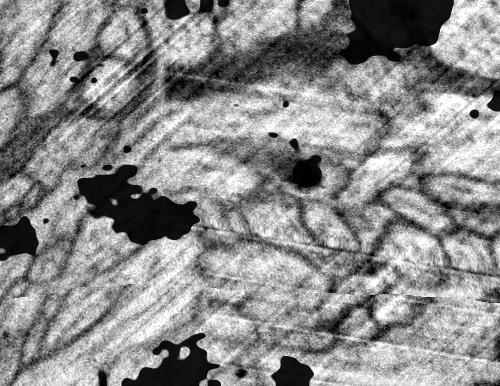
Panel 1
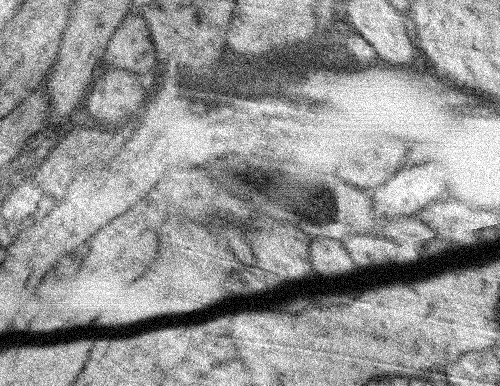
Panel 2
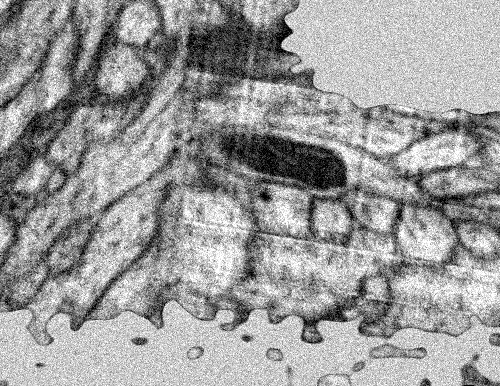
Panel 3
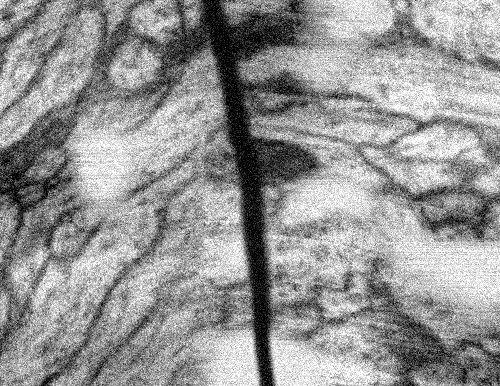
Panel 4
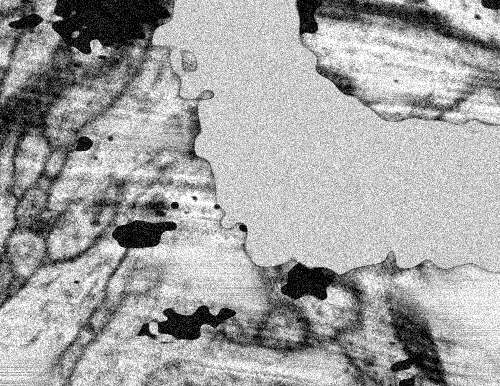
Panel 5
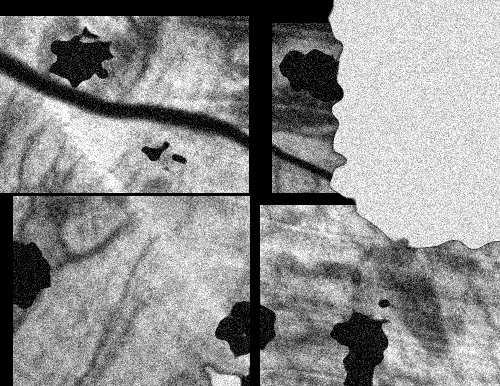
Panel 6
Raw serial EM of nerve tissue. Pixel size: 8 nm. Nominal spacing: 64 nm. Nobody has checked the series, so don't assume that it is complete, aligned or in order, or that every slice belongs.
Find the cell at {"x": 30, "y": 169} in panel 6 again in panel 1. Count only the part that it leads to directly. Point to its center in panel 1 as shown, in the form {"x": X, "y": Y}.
{"x": 11, "y": 192}

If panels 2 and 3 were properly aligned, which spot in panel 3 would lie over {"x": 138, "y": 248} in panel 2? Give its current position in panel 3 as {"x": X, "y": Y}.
{"x": 149, "y": 224}

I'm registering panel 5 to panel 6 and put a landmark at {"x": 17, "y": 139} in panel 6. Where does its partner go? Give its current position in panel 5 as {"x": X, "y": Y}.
{"x": 7, "y": 129}

